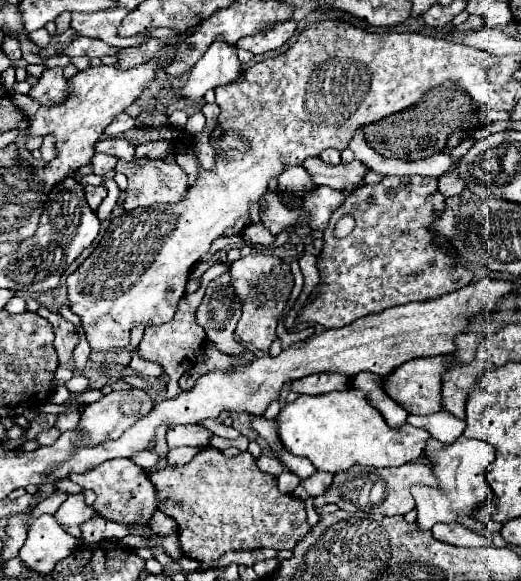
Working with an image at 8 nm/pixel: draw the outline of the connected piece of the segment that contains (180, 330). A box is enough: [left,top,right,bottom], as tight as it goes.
[139,263,228,397]

